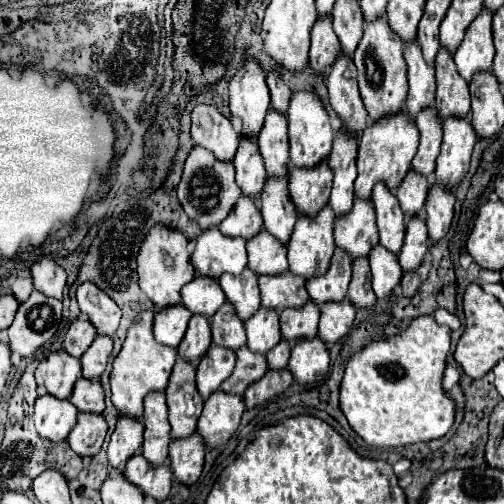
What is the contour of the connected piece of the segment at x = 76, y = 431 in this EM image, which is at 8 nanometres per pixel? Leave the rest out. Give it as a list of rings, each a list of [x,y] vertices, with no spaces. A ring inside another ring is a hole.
[[[78,414],[78,422],[68,434],[68,444],[82,458],[92,458],[100,452],[108,434],[108,426],[100,414]]]

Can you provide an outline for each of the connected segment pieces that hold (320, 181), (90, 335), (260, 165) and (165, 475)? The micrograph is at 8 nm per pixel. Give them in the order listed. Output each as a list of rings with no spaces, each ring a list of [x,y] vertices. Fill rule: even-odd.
[[[324,164],[324,168],[316,168],[316,172],[300,172],[300,168],[292,168],[288,190],[296,206],[296,214],[314,218],[328,204],[330,186],[332,172],[328,172],[328,164]]]
[[[78,318],[70,324],[66,338],[64,338],[64,352],[68,352],[74,358],[80,358],[88,346],[92,344],[92,340],[96,338],[96,330],[92,328],[90,320]]]
[[[254,140],[240,142],[234,158],[234,168],[236,168],[236,184],[242,188],[242,194],[258,200],[268,176],[264,172],[264,162]]]
[[[140,454],[128,460],[124,466],[124,478],[156,502],[166,500],[172,488],[172,470],[168,466],[152,468]]]

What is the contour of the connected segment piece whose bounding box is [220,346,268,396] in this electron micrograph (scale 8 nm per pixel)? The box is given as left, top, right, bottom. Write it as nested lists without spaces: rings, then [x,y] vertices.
[[[248,346],[240,348],[240,352],[236,352],[236,358],[238,358],[236,368],[232,376],[220,386],[220,390],[242,396],[250,384],[254,384],[266,374],[268,368],[266,368],[266,356],[256,356],[254,352],[248,352]]]

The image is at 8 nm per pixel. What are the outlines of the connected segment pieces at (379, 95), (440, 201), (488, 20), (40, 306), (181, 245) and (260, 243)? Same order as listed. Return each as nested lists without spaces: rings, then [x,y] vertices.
[[[384,18],[384,20],[376,20],[376,24],[366,24],[358,50],[352,56],[352,60],[358,68],[360,96],[362,96],[364,108],[372,122],[378,122],[386,116],[400,114],[404,108],[408,80],[406,80],[406,62],[402,56],[402,48],[404,48],[402,40],[390,30],[390,26]]]
[[[432,186],[426,200],[426,226],[428,226],[428,238],[430,242],[442,240],[454,218],[454,194],[448,190],[442,190],[440,186]]]
[[[484,8],[482,16],[472,22],[472,28],[468,28],[468,36],[464,36],[464,44],[456,50],[454,62],[458,66],[458,74],[466,82],[472,82],[474,74],[492,70],[492,60],[492,14]]]
[[[32,290],[30,298],[20,304],[12,326],[8,328],[10,350],[20,356],[32,356],[58,330],[62,318],[62,302]]]
[[[156,226],[148,232],[144,238],[140,252],[138,252],[138,276],[140,276],[140,288],[146,292],[146,296],[154,302],[158,310],[168,306],[182,304],[180,290],[188,282],[194,280],[194,272],[190,266],[190,254],[188,254],[188,240],[182,232],[170,230],[166,226]]]
[[[260,232],[260,236],[254,236],[246,242],[248,248],[248,268],[256,276],[278,276],[288,272],[288,260],[286,260],[286,248],[282,244],[276,244],[268,232]]]

